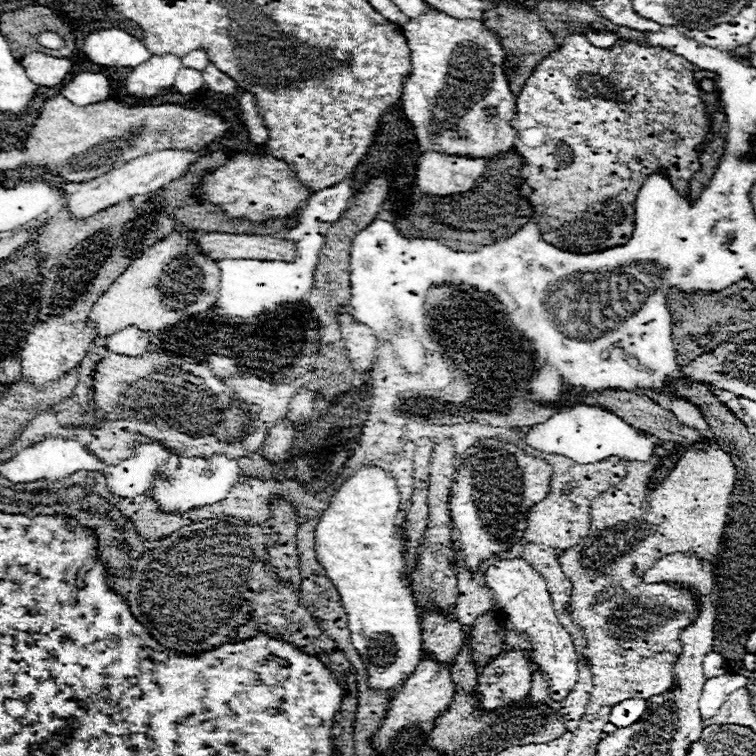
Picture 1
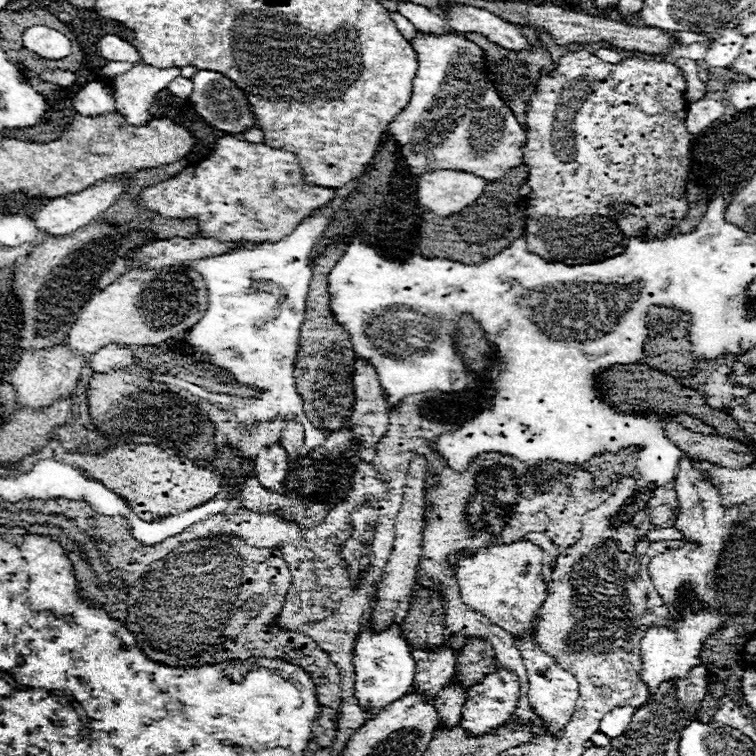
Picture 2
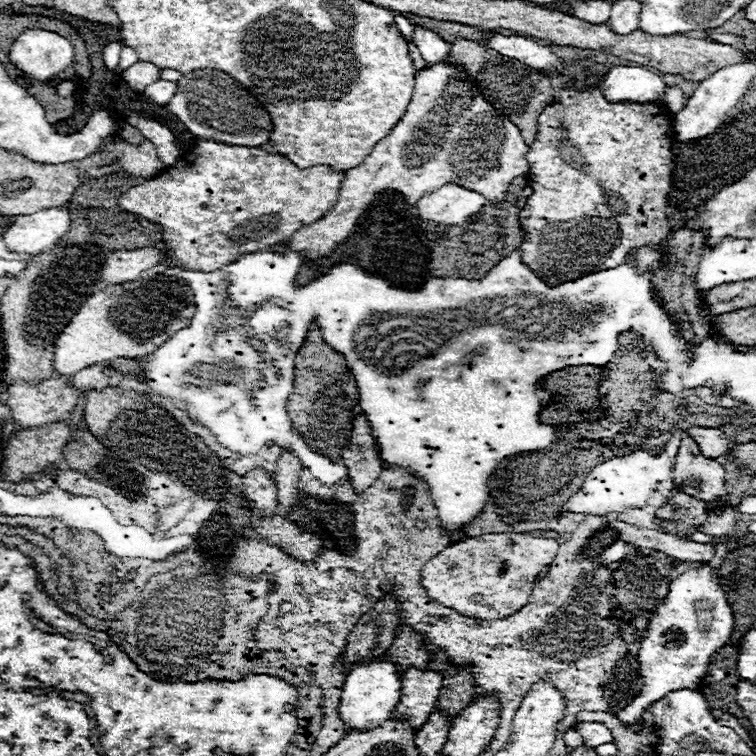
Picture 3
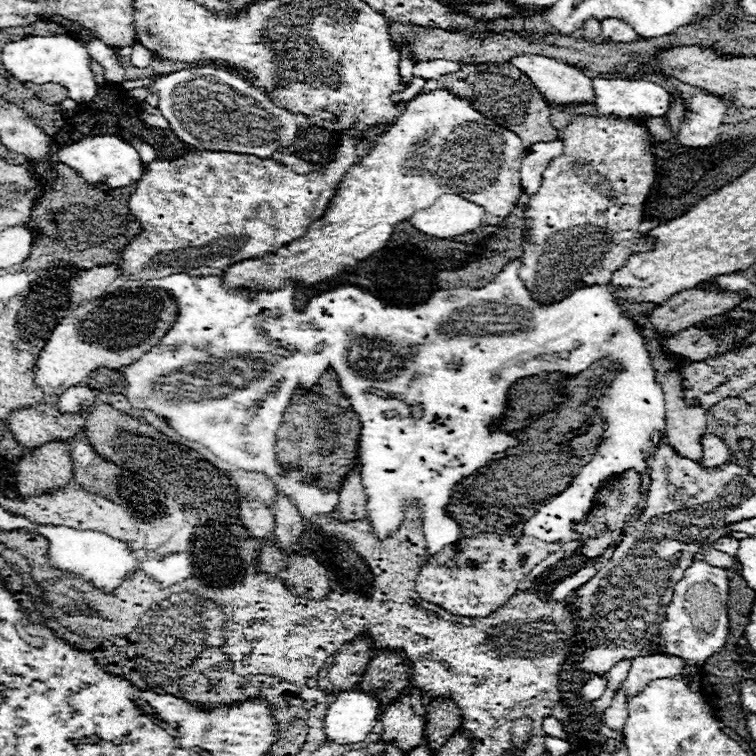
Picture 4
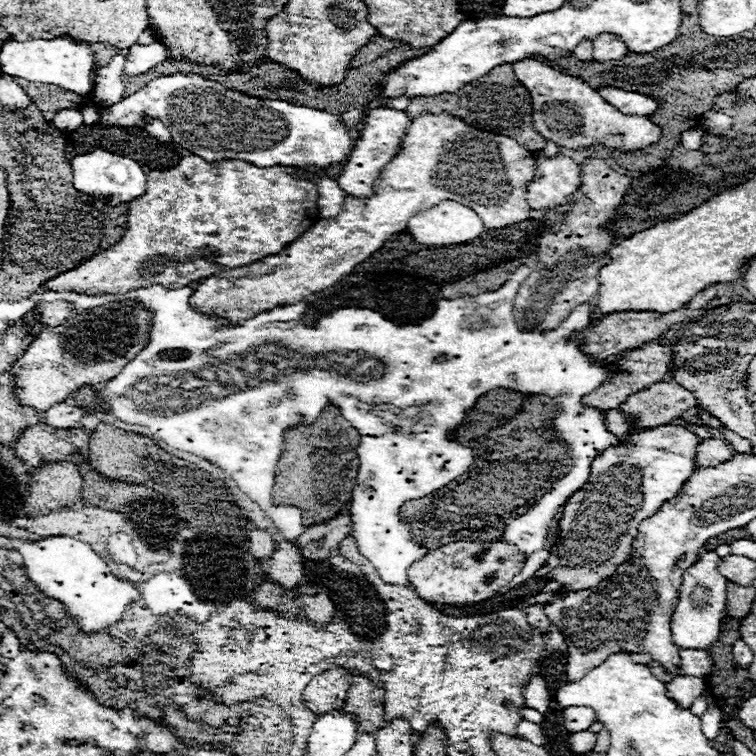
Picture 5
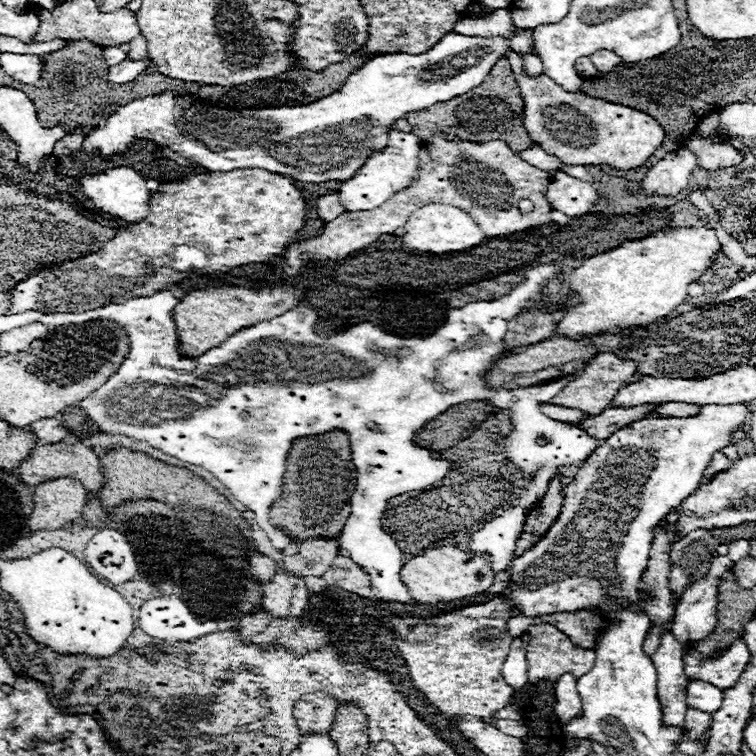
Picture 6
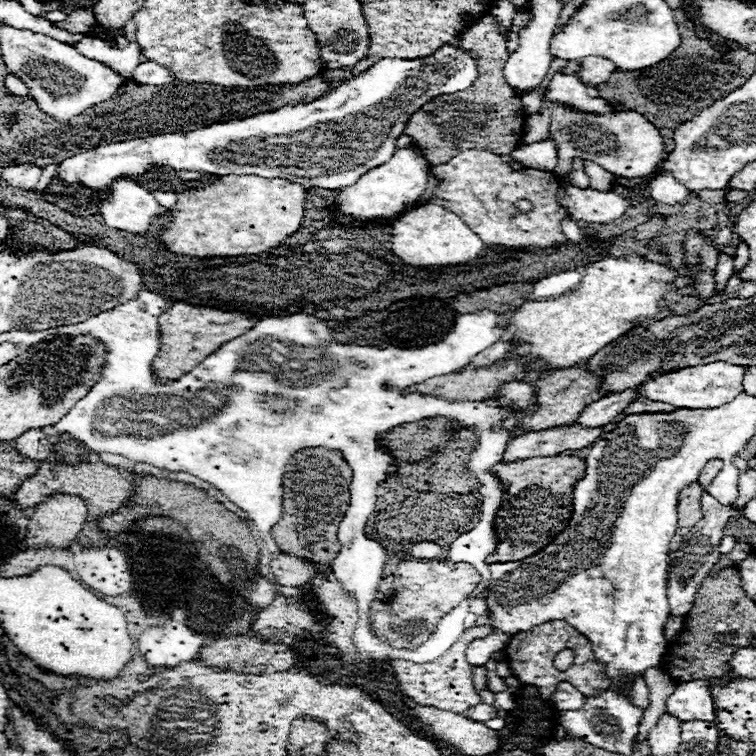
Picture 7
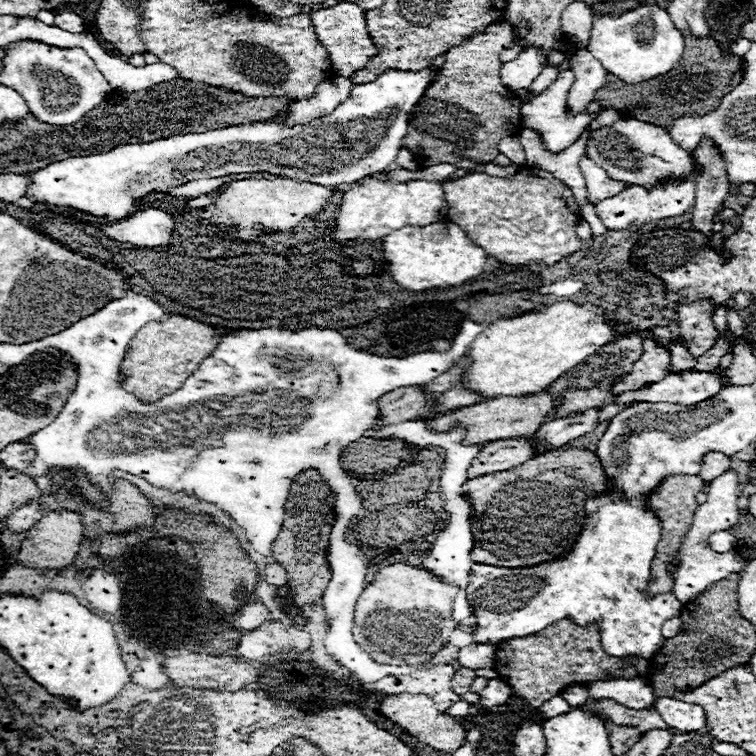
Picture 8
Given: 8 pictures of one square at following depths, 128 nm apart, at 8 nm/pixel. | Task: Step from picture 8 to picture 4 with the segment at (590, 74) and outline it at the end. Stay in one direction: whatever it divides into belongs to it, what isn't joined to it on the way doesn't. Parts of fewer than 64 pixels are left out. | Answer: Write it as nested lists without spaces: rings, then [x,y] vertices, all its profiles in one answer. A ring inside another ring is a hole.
[[[608,18],[602,22],[602,40],[608,44],[630,44],[638,40],[638,36],[628,24],[616,18]]]

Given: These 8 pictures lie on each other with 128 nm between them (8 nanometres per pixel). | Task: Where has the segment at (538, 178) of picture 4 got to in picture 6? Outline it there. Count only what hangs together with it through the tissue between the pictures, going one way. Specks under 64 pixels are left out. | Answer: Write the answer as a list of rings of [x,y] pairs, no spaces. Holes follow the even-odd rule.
[[[554,172],[552,182],[548,186],[548,202],[554,210],[578,218],[584,214],[590,214],[596,202],[600,200],[600,192],[578,178],[572,178],[564,172]]]

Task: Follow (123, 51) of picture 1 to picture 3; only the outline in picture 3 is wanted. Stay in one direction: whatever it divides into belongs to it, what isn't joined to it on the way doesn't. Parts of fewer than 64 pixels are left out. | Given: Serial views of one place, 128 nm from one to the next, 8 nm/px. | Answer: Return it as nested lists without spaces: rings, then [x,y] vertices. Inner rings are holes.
[[[110,42],[110,44],[106,44],[104,50],[102,50],[104,66],[106,66],[110,72],[116,72],[116,74],[122,74],[122,70],[118,68],[118,62],[120,62],[120,50],[122,50],[122,44],[118,44],[118,42]]]

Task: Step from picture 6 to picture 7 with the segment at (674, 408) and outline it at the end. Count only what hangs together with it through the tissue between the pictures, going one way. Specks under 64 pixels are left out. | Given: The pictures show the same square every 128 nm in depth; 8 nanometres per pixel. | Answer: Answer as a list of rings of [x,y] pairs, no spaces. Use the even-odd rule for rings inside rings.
[[[642,394],[630,404],[624,408],[624,414],[640,414],[640,412],[672,412],[674,406],[668,406],[668,404],[660,404],[660,402],[654,402],[654,400],[648,400],[644,398]]]

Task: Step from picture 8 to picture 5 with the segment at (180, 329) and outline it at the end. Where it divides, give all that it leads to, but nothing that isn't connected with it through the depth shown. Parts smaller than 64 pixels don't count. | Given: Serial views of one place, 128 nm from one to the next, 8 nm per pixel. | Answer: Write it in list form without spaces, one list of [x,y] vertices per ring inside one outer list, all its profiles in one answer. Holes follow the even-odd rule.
[[[444,114],[420,116],[410,124],[402,152],[384,166],[382,180],[378,180],[376,184],[378,194],[374,198],[356,200],[356,198],[346,196],[344,206],[336,218],[318,220],[304,234],[300,234],[300,238],[290,242],[280,254],[266,256],[264,260],[258,260],[242,268],[216,272],[214,276],[198,284],[198,288],[190,296],[190,308],[208,318],[226,318],[232,324],[242,324],[254,318],[256,314],[268,312],[276,306],[302,302],[306,296],[316,294],[324,288],[330,288],[338,280],[342,280],[346,274],[350,274],[350,270],[356,264],[364,262],[372,252],[380,250],[390,234],[406,230],[408,218],[412,218],[412,214],[432,208],[440,204],[442,200],[454,200],[458,204],[464,204],[476,210],[486,230],[506,228],[506,226],[524,222],[530,218],[530,212],[532,212],[526,202],[526,184],[536,178],[534,166],[536,166],[536,156],[524,150],[514,138],[476,130],[474,126],[468,126],[460,122],[458,118],[450,118]]]

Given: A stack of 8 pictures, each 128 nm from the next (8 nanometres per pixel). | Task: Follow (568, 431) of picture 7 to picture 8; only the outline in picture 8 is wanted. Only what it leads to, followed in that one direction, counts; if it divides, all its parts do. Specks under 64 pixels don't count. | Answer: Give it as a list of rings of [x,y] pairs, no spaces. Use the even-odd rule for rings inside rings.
[[[508,438],[482,444],[482,450],[468,468],[468,480],[492,472],[510,470],[532,458],[532,448],[526,438]]]

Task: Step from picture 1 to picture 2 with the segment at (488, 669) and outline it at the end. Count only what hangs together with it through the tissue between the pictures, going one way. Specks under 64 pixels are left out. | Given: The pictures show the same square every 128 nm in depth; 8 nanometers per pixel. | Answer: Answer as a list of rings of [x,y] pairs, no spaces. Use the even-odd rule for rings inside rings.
[[[494,670],[492,674],[488,674],[488,678],[484,678],[480,684],[472,686],[468,690],[466,696],[466,704],[462,708],[462,720],[460,720],[460,728],[468,734],[468,736],[482,736],[498,726],[502,726],[506,720],[510,720],[510,716],[516,710],[518,704],[518,692],[520,692],[520,684],[516,680],[516,676],[508,670]]]

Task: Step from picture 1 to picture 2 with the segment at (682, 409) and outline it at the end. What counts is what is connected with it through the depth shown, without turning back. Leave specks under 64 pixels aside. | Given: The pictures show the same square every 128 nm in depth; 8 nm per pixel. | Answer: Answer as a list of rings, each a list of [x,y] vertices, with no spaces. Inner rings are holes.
[[[678,414],[678,416],[676,416],[676,420],[678,420],[684,428],[688,428],[688,430],[692,430],[692,432],[698,432],[698,434],[716,434],[716,430],[714,430],[714,428],[708,428],[704,422],[700,422],[700,420],[692,418],[692,416]]]

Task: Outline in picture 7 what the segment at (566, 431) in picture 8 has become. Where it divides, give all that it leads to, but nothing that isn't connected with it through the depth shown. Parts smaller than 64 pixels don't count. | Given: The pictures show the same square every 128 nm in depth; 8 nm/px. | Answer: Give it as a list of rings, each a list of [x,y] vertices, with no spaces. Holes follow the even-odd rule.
[[[638,386],[632,390],[626,390],[622,394],[610,394],[610,396],[604,396],[600,400],[588,404],[580,412],[580,416],[574,420],[574,424],[582,426],[582,428],[598,428],[598,426],[610,424],[634,400],[636,390],[638,390]]]

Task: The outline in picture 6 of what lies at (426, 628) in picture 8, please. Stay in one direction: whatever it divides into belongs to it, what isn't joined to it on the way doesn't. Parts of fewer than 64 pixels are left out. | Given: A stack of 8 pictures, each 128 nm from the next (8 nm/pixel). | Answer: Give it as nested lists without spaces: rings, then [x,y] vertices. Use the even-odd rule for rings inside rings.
[[[454,546],[426,550],[422,556],[412,558],[410,562],[406,562],[400,568],[400,578],[402,578],[404,586],[408,588],[410,596],[420,604],[438,604],[438,602],[460,600],[466,596],[480,594],[494,584],[494,572],[490,570],[490,564],[482,556],[468,554]]]

